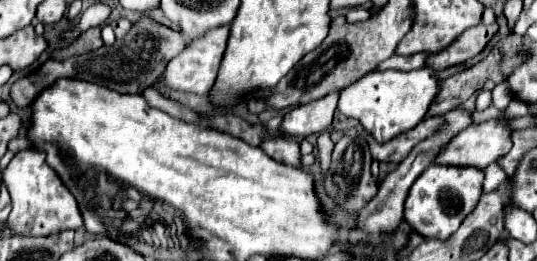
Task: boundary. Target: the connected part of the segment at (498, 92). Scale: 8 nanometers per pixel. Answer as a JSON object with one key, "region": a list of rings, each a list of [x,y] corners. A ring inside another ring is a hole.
{"region":[[[506,81],[498,83],[498,85],[492,89],[492,99],[494,99],[492,103],[494,103],[498,109],[504,109],[504,107],[508,105],[508,101],[512,99],[512,93],[510,93]]]}

